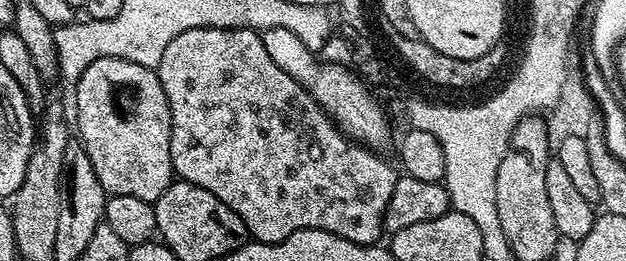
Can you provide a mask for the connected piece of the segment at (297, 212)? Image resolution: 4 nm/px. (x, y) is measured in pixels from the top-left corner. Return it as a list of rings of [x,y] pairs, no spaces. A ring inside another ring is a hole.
[[[191,29],[191,30],[190,30],[190,31],[182,31],[182,35],[178,35],[178,39],[174,39],[174,43],[170,43],[170,47],[166,47],[166,51],[165,51],[165,52],[164,52],[164,54],[162,54],[162,63],[161,63],[161,64],[160,64],[160,67],[159,67],[159,70],[158,70],[158,72],[159,72],[159,75],[160,75],[160,82],[161,82],[161,83],[162,83],[162,91],[166,91],[166,99],[167,99],[167,100],[168,100],[168,106],[169,106],[169,107],[170,107],[170,119],[171,119],[171,120],[172,120],[172,134],[171,134],[171,135],[170,135],[170,159],[171,159],[171,160],[172,160],[172,171],[173,171],[173,174],[175,174],[175,176],[176,176],[176,177],[177,177],[177,178],[179,178],[179,180],[181,180],[181,181],[189,181],[189,182],[190,182],[190,183],[194,183],[194,184],[195,184],[195,185],[197,185],[197,186],[198,186],[198,187],[202,187],[202,188],[203,188],[203,189],[205,189],[205,190],[206,190],[206,191],[210,191],[210,195],[214,195],[214,196],[215,196],[215,197],[217,197],[217,198],[218,198],[218,199],[222,199],[222,203],[226,203],[226,207],[230,207],[230,211],[234,211],[234,215],[238,215],[238,219],[242,219],[242,223],[246,223],[246,227],[247,227],[247,228],[248,228],[248,235],[249,235],[249,238],[251,238],[251,240],[253,240],[253,241],[261,241],[261,242],[262,242],[262,243],[266,243],[266,244],[267,244],[267,245],[273,245],[273,244],[274,244],[274,243],[278,243],[278,242],[279,242],[279,241],[281,241],[281,240],[282,240],[282,239],[286,239],[286,238],[287,238],[287,237],[289,237],[289,236],[290,236],[290,235],[294,235],[294,231],[306,231],[306,230],[307,230],[307,229],[317,229],[317,230],[318,230],[318,231],[330,231],[330,235],[338,235],[338,236],[339,236],[339,237],[341,237],[341,238],[342,238],[342,239],[350,239],[350,243],[358,243],[358,244],[359,244],[359,245],[375,245],[375,244],[377,244],[377,242],[379,242],[379,241],[380,241],[380,240],[381,240],[381,239],[380,239],[380,238],[379,238],[379,237],[380,237],[380,236],[382,236],[382,235],[383,235],[383,236],[385,236],[385,233],[386,233],[386,230],[385,230],[385,228],[384,228],[384,216],[385,216],[385,215],[386,215],[386,203],[390,203],[390,195],[394,195],[394,187],[395,187],[395,186],[396,186],[396,178],[397,178],[397,176],[398,176],[398,169],[397,169],[397,166],[396,166],[396,165],[395,165],[395,164],[393,164],[393,162],[392,162],[392,165],[393,165],[393,166],[392,166],[392,165],[391,165],[391,163],[390,163],[390,162],[388,162],[388,161],[387,161],[387,159],[386,159],[386,158],[384,158],[384,157],[380,157],[380,156],[384,156],[384,155],[381,155],[381,154],[380,154],[380,153],[379,153],[379,152],[377,152],[377,150],[375,150],[375,149],[369,149],[369,148],[368,148],[368,146],[367,146],[367,145],[362,145],[362,144],[360,144],[360,142],[359,142],[359,141],[353,141],[353,140],[351,140],[351,139],[349,139],[349,138],[347,138],[347,137],[345,137],[345,136],[344,136],[344,134],[343,134],[343,133],[341,133],[341,132],[340,132],[340,128],[338,128],[338,126],[337,126],[337,125],[336,125],[336,124],[335,124],[335,123],[334,123],[334,122],[332,122],[332,120],[331,120],[331,119],[330,119],[330,118],[328,118],[328,115],[327,115],[327,113],[325,113],[325,111],[324,111],[324,108],[323,108],[323,107],[321,107],[321,105],[320,105],[320,104],[319,104],[319,103],[317,103],[317,101],[315,101],[315,100],[314,100],[314,99],[313,99],[313,98],[312,98],[312,97],[311,97],[311,96],[310,96],[310,95],[309,95],[309,93],[307,93],[307,91],[306,91],[306,90],[304,90],[304,89],[303,89],[303,87],[301,87],[301,86],[300,86],[300,85],[299,85],[299,83],[297,83],[297,81],[296,81],[296,80],[295,80],[295,79],[294,79],[294,78],[293,78],[293,77],[291,77],[291,76],[290,76],[290,75],[286,75],[286,71],[282,71],[282,67],[278,67],[278,63],[274,63],[274,59],[270,59],[270,55],[269,55],[269,54],[268,54],[268,53],[267,53],[267,52],[266,52],[266,47],[262,47],[262,39],[261,39],[261,38],[260,38],[260,33],[259,33],[259,32],[257,32],[257,30],[255,30],[255,29]]]

